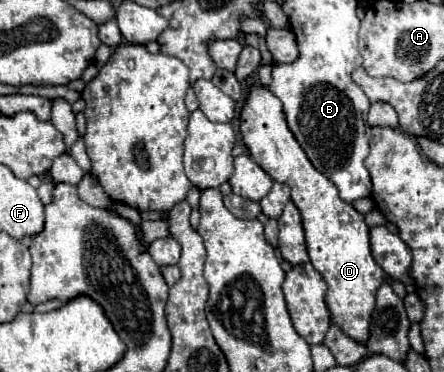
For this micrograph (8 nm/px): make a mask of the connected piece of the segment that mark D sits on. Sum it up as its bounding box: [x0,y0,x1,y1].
[241,86,385,344]

